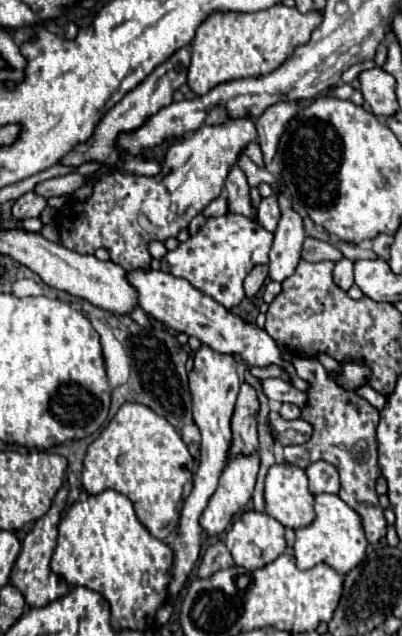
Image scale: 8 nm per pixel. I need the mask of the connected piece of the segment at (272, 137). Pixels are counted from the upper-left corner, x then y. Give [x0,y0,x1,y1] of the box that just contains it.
[258,101,298,165]

